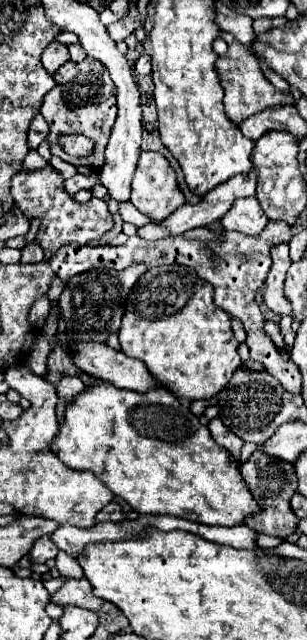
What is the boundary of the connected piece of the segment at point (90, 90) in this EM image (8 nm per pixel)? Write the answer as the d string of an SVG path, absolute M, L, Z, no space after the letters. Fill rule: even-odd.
M89 56L83 62L71 62L71 60L65 62L55 72L53 78L55 78L57 86L45 94L43 104L41 104L41 114L47 120L49 128L51 128L51 132L47 136L47 140L51 144L51 152L74 166L83 165L89 168L103 166L105 162L105 144L107 144L111 126L113 126L115 116L117 116L117 104L115 102L105 102L109 96L115 94L113 80L109 78L103 64L95 58L89 58ZM69 134L83 134L83 136L91 138L95 142L94 153L87 158L69 156L63 150L63 146L57 142L59 136L69 136Z

